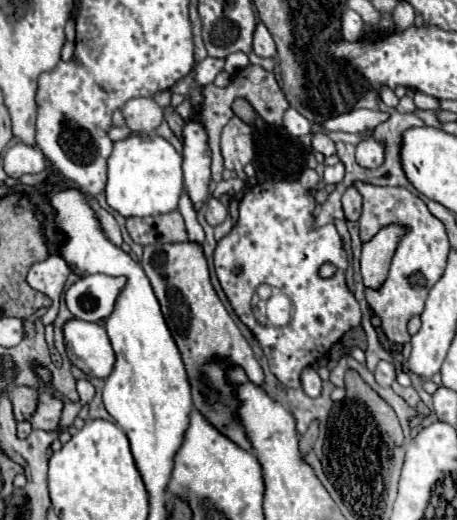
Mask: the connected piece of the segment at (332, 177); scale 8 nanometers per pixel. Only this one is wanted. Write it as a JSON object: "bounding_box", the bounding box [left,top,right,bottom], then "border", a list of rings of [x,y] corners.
{"bounding_box":[314,164,344,192],"border":[[[336,164],[334,166],[327,166],[324,171],[323,180],[314,188],[314,192],[322,189],[325,185],[336,184],[344,177],[343,164]]]}

